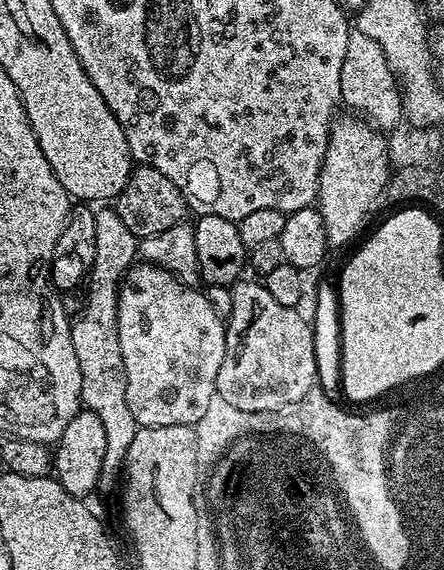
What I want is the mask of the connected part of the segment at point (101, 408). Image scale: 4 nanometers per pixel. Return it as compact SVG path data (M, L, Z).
M98 209L95 213L95 260L91 264L91 268L87 271L87 279L89 278L89 287L85 290L85 307L81 310L78 318L74 317L71 322L71 344L75 348L75 360L79 360L79 376L81 377L81 404L82 407L91 412L95 412L95 416L99 416L99 420L103 420L103 433L107 435L107 452L103 456L103 467L113 474L120 475L122 473L125 457L127 456L127 448L131 444L131 440L135 440L138 432L137 421L135 416L131 416L131 408L127 405L127 376L123 368L123 352L119 348L119 292L121 291L121 281L125 279L125 273L129 271L130 266L134 265L135 259L138 257L137 244L138 239L127 228L127 224L123 224L123 220L119 220L116 209L109 210Z

